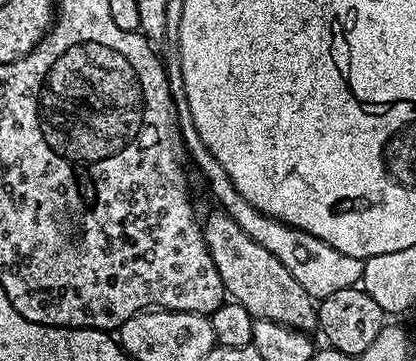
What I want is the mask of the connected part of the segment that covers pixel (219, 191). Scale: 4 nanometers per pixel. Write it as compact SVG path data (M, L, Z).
M190 120L184 121L181 133L186 153L190 157L191 154L195 157L195 162L199 165L212 196L219 201L216 202L218 209L226 212L233 220L233 224L241 228L241 232L246 232L252 240L257 240L261 248L273 252L273 256L277 256L277 260L281 260L281 264L285 264L285 268L293 272L293 280L297 280L297 284L301 284L301 288L305 288L305 292L309 292L312 298L322 300L332 296L333 292L341 292L341 288L359 286L362 283L364 259L349 256L347 252L337 252L327 242L322 242L320 238L310 234L307 229L299 230L295 226L286 226L281 220L271 218L268 214L253 208L253 204L249 204L249 200L245 200L245 196L241 196L237 188L233 188L229 172L225 172L222 164L218 163L217 156L207 151L207 145L201 140L195 123Z

